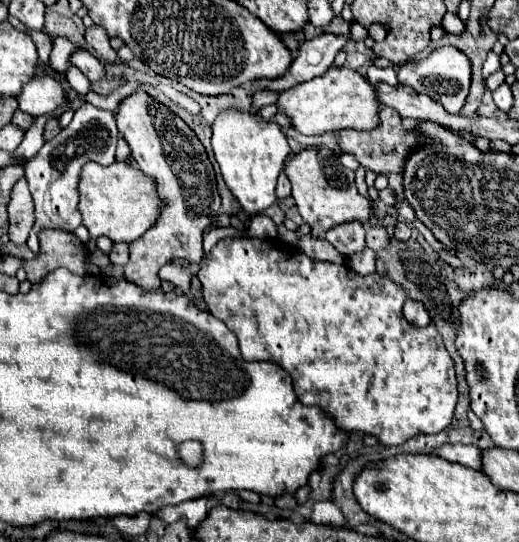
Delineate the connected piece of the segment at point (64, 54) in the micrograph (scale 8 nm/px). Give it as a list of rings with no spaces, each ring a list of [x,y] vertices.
[[[53,37],[53,51],[51,51],[51,57],[49,57],[49,63],[51,67],[57,71],[57,73],[65,73],[71,65],[71,55],[75,51],[79,51],[81,47],[75,45],[73,41],[69,41],[67,37]]]

